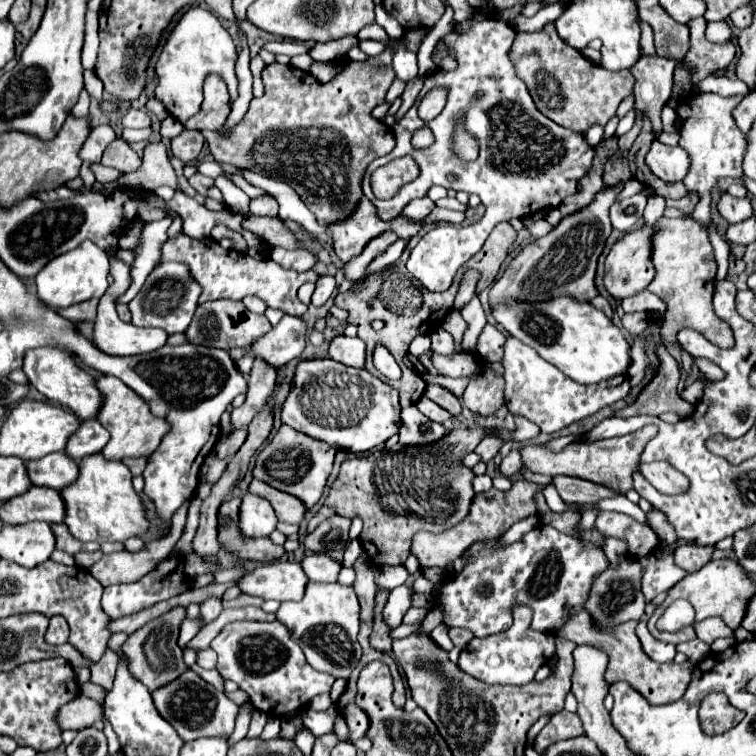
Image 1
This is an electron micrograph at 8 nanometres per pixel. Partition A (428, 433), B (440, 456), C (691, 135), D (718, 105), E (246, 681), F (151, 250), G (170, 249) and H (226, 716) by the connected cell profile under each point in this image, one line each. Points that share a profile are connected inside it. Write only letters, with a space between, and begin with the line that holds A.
A
B
C D
E
F
G
H

